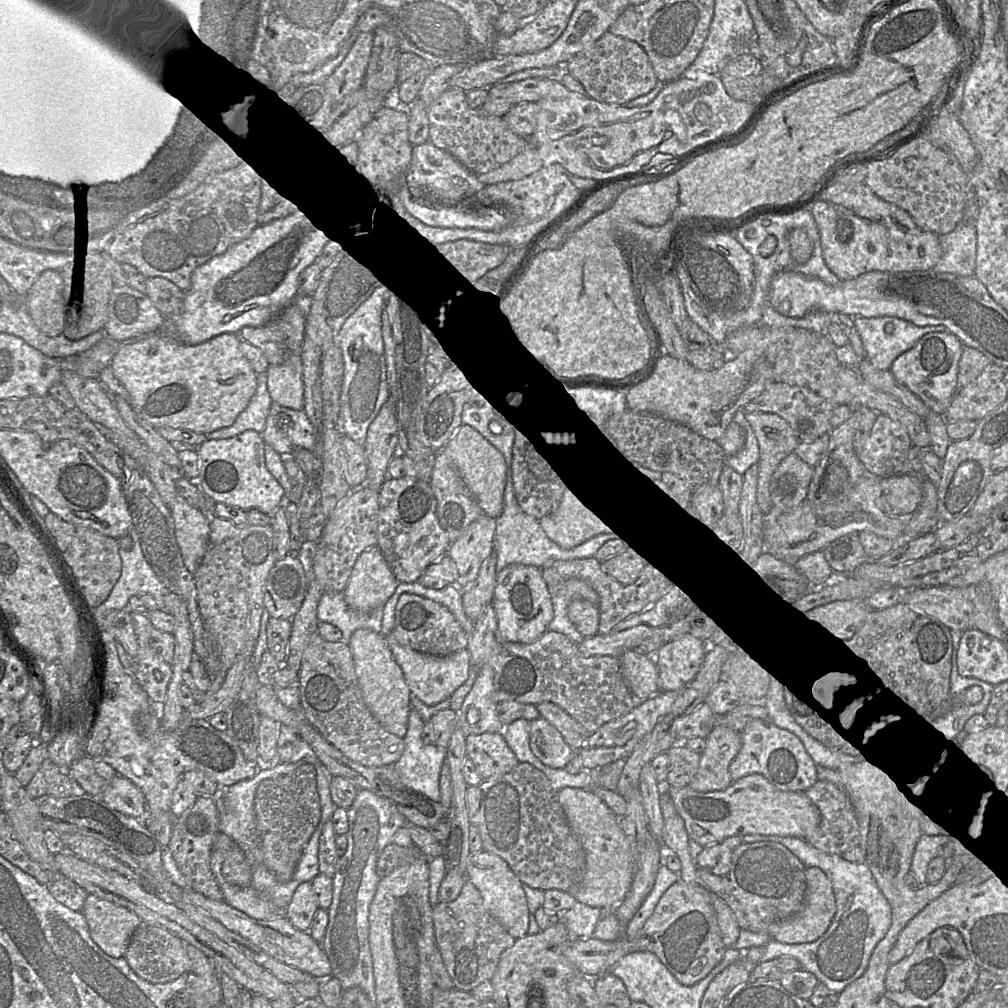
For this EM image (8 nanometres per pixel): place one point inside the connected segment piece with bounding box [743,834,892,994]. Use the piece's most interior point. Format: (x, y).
(863, 915)

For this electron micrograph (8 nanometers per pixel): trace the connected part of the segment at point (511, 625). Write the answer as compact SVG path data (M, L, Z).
M511 564L497 574L493 608L498 631L506 642L529 644L539 639L553 619L552 597L543 579L542 569L523 564Z

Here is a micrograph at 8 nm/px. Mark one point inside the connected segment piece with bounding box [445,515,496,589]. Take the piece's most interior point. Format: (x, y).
(468, 552)

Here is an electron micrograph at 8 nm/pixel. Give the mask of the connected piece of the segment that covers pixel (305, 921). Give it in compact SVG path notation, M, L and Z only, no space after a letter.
M302 883L295 891L288 906L287 918L294 928L308 933L316 911L318 897L311 883Z

